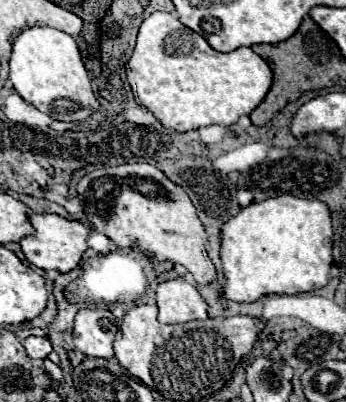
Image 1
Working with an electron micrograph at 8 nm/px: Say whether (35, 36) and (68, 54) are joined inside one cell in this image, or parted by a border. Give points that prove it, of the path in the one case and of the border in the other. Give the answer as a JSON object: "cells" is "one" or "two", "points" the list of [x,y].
{"cells":"one","points":[[52,49]]}

